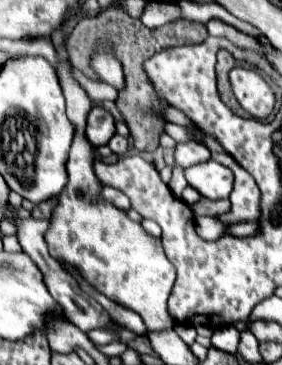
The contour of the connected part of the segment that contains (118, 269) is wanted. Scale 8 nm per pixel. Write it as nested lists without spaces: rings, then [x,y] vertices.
[[[62,25],[54,29],[50,35],[52,45],[58,53],[56,73],[60,79],[60,87],[66,97],[68,119],[74,125],[74,141],[68,155],[68,185],[64,193],[58,197],[56,207],[52,209],[50,225],[44,233],[50,255],[58,263],[66,263],[74,267],[82,279],[86,279],[98,293],[106,295],[110,301],[132,309],[142,317],[148,331],[170,329],[174,327],[174,319],[168,315],[168,297],[176,279],[176,269],[164,255],[162,243],[158,237],[152,237],[144,231],[140,223],[134,223],[126,211],[114,207],[110,201],[102,199],[102,183],[94,175],[94,147],[86,139],[86,117],[92,109],[92,101],[88,93],[74,79],[66,53],[66,39]]]

